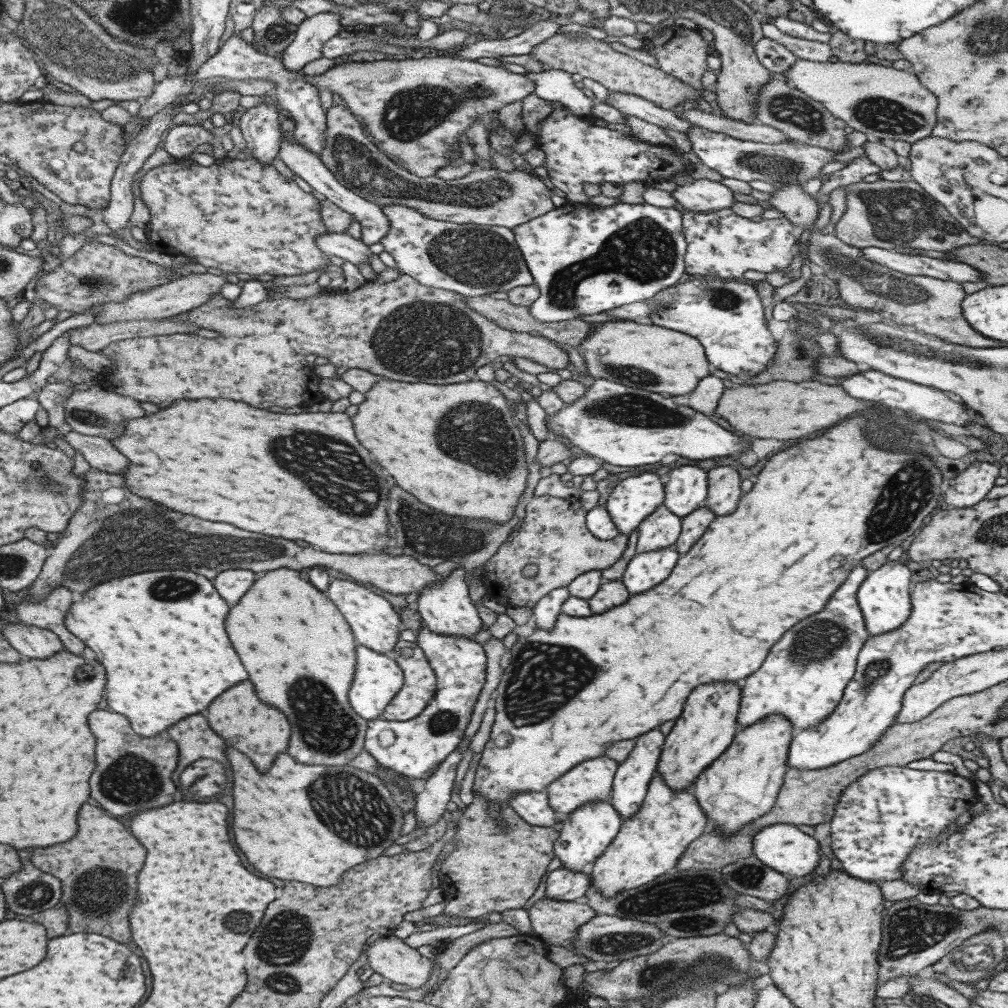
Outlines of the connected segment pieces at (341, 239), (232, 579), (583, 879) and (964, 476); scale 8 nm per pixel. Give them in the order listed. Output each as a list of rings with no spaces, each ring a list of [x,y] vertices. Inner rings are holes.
[[[325,233],[316,236],[315,244],[327,256],[336,256],[351,264],[359,264],[369,258],[368,245],[345,233]]]
[[[227,569],[218,572],[213,577],[213,588],[217,590],[217,594],[227,602],[227,604],[235,604],[235,600],[239,600],[247,588],[253,584],[255,574],[249,570],[243,569]]]
[[[563,867],[549,872],[545,878],[545,894],[560,901],[581,901],[590,887],[590,876],[586,870],[572,871]]]
[[[974,461],[955,478],[949,480],[943,501],[949,508],[971,508],[985,499],[998,477],[997,464]]]

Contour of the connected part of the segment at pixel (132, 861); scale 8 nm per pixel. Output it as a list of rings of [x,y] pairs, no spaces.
[[[85,804],[81,808],[81,832],[77,840],[69,840],[67,844],[57,844],[51,848],[35,848],[30,852],[31,862],[43,871],[62,880],[62,902],[70,916],[70,932],[97,933],[113,937],[113,940],[127,944],[131,940],[131,924],[129,914],[137,900],[137,872],[143,864],[145,848],[137,842],[137,838],[123,826],[119,820],[105,814],[105,810]]]

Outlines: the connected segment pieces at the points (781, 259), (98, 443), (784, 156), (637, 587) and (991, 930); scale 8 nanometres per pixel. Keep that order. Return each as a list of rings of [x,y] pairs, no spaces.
[[[724,208],[709,212],[684,210],[681,218],[682,235],[686,242],[685,277],[703,276],[741,281],[747,270],[761,273],[785,270],[791,264],[798,244],[796,229],[785,217],[753,222],[737,216],[730,208]]]
[[[71,431],[65,436],[66,441],[79,452],[83,450],[85,460],[93,466],[93,470],[101,469],[103,472],[121,474],[129,466],[129,458],[123,456],[108,438],[100,436],[87,436],[80,432]]]
[[[695,125],[689,126],[686,136],[691,145],[690,151],[701,160],[703,166],[715,170],[722,178],[735,178],[743,182],[763,180],[767,184],[773,184],[773,182],[803,184],[807,179],[815,176],[823,164],[830,162],[831,156],[839,153],[797,141],[791,142],[791,140],[777,144],[736,140]]]
[[[667,546],[654,551],[635,553],[627,562],[621,576],[621,582],[625,585],[627,592],[639,594],[661,580],[671,572],[679,553],[674,546]]]
[[[995,927],[984,928],[981,932],[961,941],[956,948],[951,949],[945,956],[941,957],[935,964],[931,964],[931,968],[935,973],[943,975],[949,979],[957,980],[961,983],[976,983],[991,970],[995,971],[995,967],[1003,960],[1003,952],[1005,948],[1001,941],[1001,933]]]

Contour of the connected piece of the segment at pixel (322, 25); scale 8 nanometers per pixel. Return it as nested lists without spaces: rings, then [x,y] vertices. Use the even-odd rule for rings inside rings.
[[[319,13],[306,17],[297,25],[293,41],[280,54],[285,71],[301,71],[307,63],[321,58],[323,43],[342,28],[340,17],[333,13]]]

